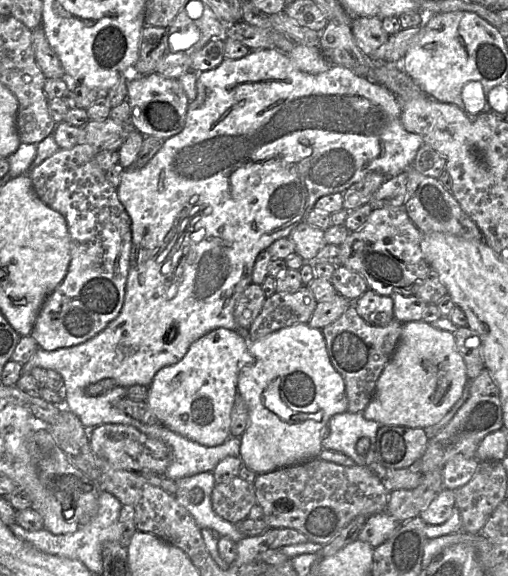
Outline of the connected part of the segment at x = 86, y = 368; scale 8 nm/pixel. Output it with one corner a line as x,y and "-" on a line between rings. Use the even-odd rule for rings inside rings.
276,48
253,50
240,59
224,59
216,68
198,73
197,96
188,106
182,131
165,139
161,149
144,167
125,169
117,187
118,198
131,219
132,229
131,265
125,301
120,314
101,333
84,343
54,351
38,348
31,359
23,364
22,374
30,373
36,367
58,372
64,380
63,407
74,413
86,429
92,429
101,424
125,424
137,428
150,437
163,440
170,446
173,454
172,461
163,474
167,478
177,480
201,472
212,472
225,457
239,456
241,447
239,437
230,436
222,444
205,446
171,431
162,424
144,424
124,413
116,404
126,397
128,387
133,385
149,387
161,368
179,362
195,340
213,329
220,327
230,329
249,341
248,330
240,327
234,319
234,308
245,288
252,283
252,268
259,252
267,249
275,240
288,237
300,222
305,222
307,214
314,208
320,197
337,192
343,193
352,184
361,181
371,172
380,172
389,178
410,168
424,141
421,135
409,132
404,128
401,116
400,100
386,87
360,77
340,65
332,65
330,69
319,74
303,72
293,64
287,54
-
106,378
114,379
118,385
111,391
98,396
86,394
85,390
89,385

